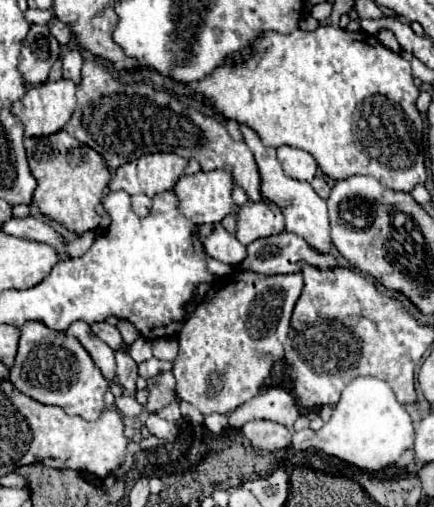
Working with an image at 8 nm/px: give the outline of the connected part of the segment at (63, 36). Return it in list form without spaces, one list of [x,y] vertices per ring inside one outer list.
[[[51,19],[51,23],[47,23],[47,27],[49,27],[49,31],[55,35],[55,39],[61,43],[61,45],[67,45],[69,43],[69,39],[71,39],[71,31],[69,31],[69,27],[65,25],[65,23],[61,23],[59,19]]]

